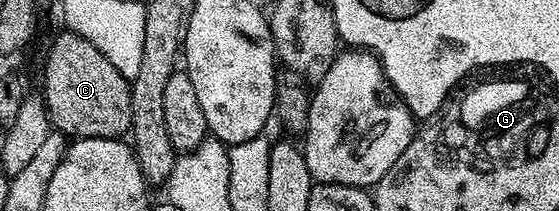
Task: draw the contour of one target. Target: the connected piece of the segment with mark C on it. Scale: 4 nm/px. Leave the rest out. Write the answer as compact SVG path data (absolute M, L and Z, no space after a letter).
M61 32L50 42L50 51L46 54L46 63L42 66L42 91L40 97L46 105L46 115L50 117L50 125L57 133L65 134L71 139L79 138L122 138L129 135L130 125L132 124L132 100L130 99L130 82L120 72L116 72L116 68L112 68L112 62L94 44L88 44L88 40L84 40L84 36L72 34L69 32Z

